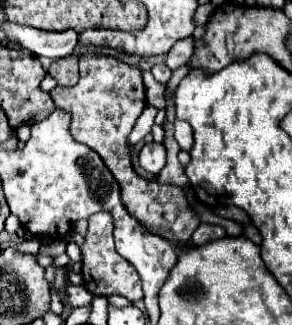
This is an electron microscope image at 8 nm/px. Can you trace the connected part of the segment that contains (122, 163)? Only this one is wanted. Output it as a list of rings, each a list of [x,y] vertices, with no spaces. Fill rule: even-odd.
[[[86,53],[80,57],[80,81],[74,87],[56,87],[50,95],[54,99],[54,105],[58,109],[70,111],[72,113],[72,125],[70,133],[76,137],[76,141],[88,145],[94,149],[116,181],[120,183],[122,189],[122,201],[128,207],[128,211],[144,223],[152,233],[168,239],[168,241],[180,241],[186,243],[196,227],[200,225],[200,217],[190,209],[186,203],[186,197],[180,187],[174,185],[162,185],[156,181],[142,179],[134,167],[132,167],[132,145],[128,143],[128,135],[132,133],[136,119],[146,107],[146,97],[144,97],[144,85],[140,81],[140,71],[136,67],[126,67],[116,81],[116,87],[112,89],[112,55],[104,53]],[[116,119],[116,123],[112,123]],[[174,203],[180,209],[180,215],[176,221],[166,221],[164,219],[164,205]]]

